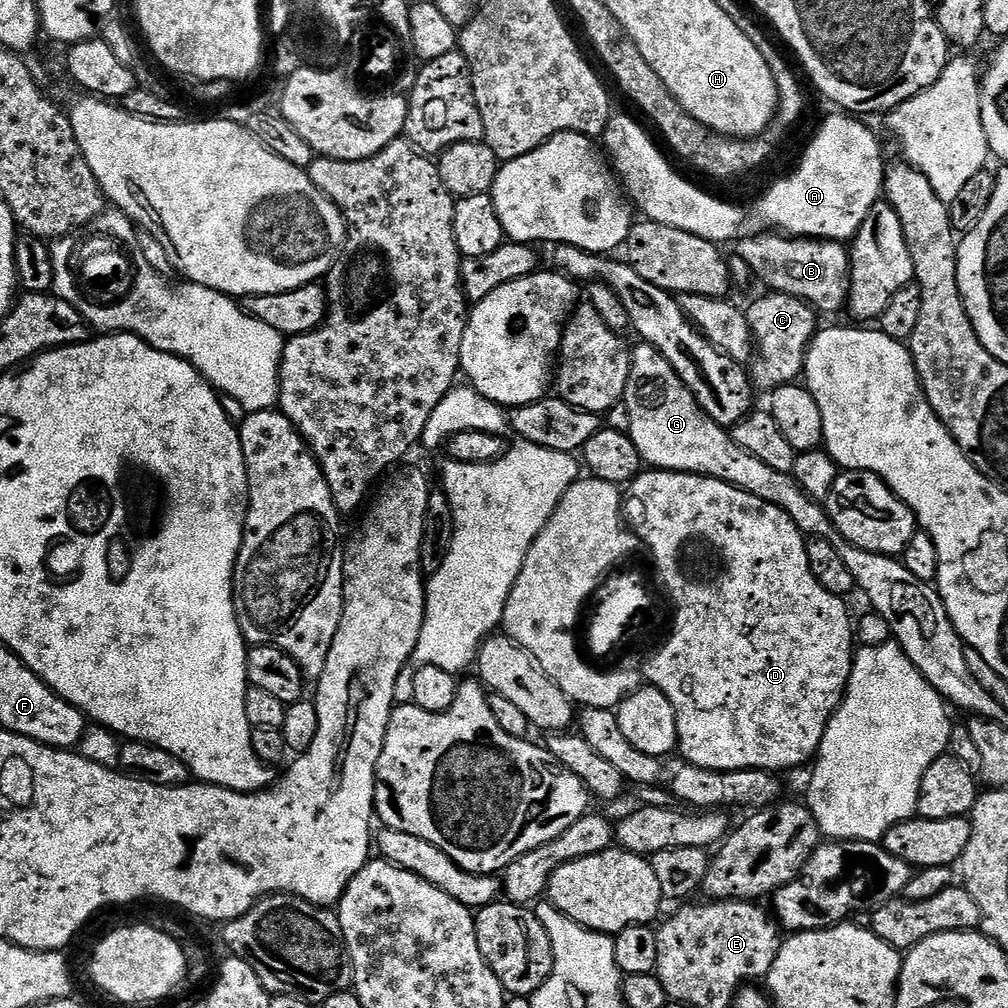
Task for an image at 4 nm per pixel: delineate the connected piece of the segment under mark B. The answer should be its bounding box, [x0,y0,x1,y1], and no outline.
[735,234,850,314]

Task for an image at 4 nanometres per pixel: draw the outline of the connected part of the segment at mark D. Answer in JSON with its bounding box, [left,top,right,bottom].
[626,470,854,774]

